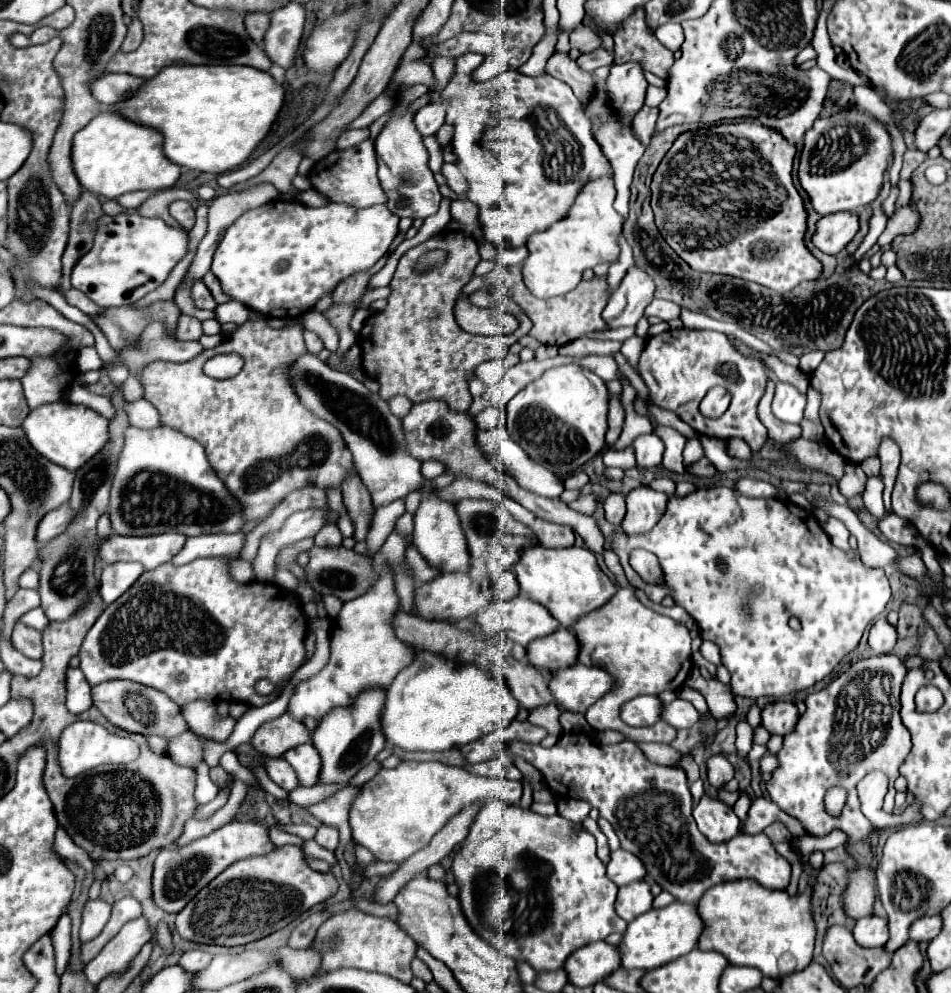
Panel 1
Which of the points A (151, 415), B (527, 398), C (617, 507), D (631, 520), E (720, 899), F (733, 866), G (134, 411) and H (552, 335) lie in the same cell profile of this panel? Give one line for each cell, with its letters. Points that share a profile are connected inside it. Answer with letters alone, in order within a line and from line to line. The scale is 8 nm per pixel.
A G
B
C
D
E
F
H

